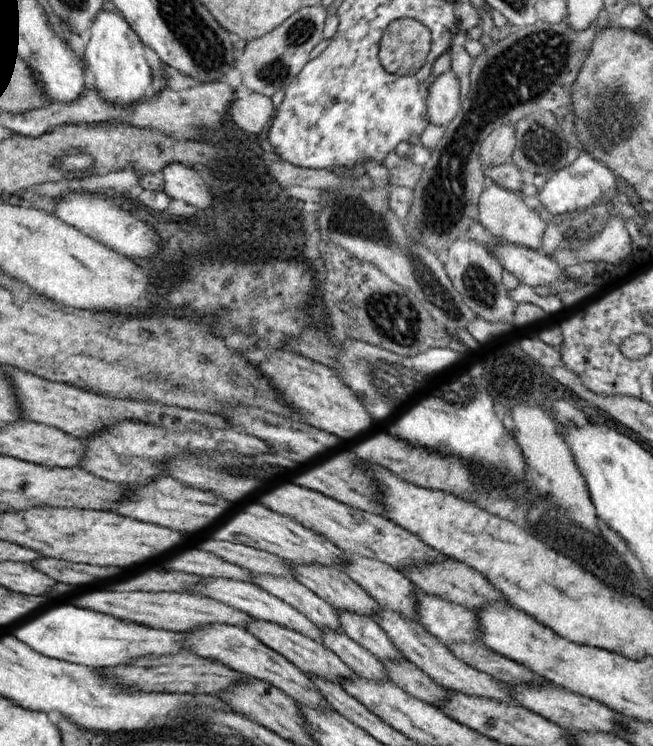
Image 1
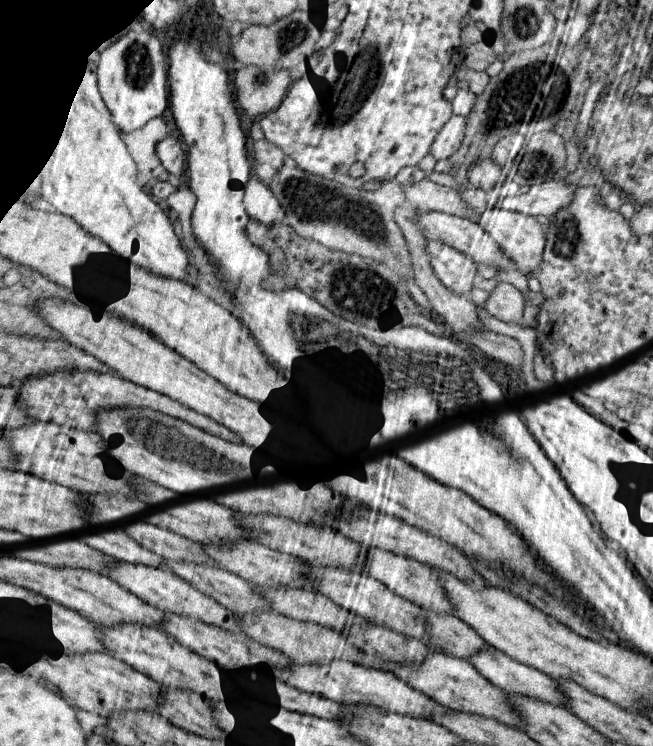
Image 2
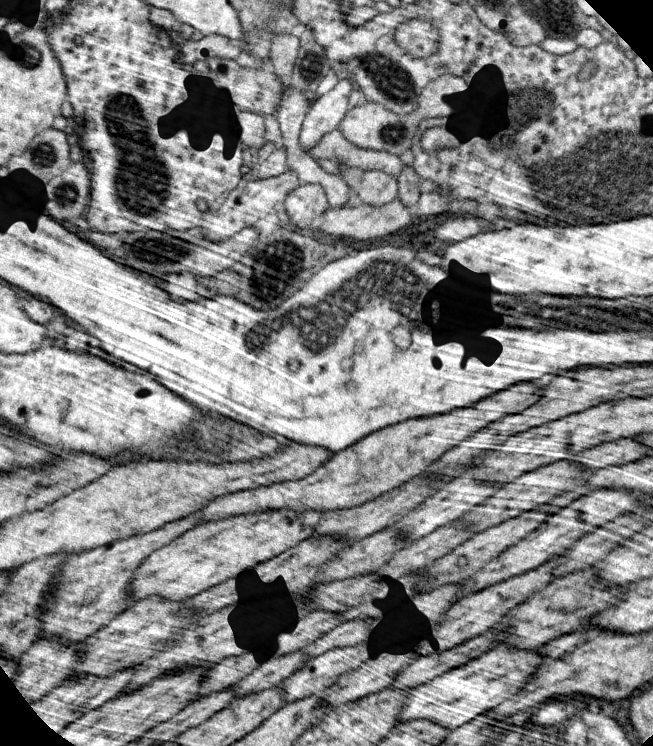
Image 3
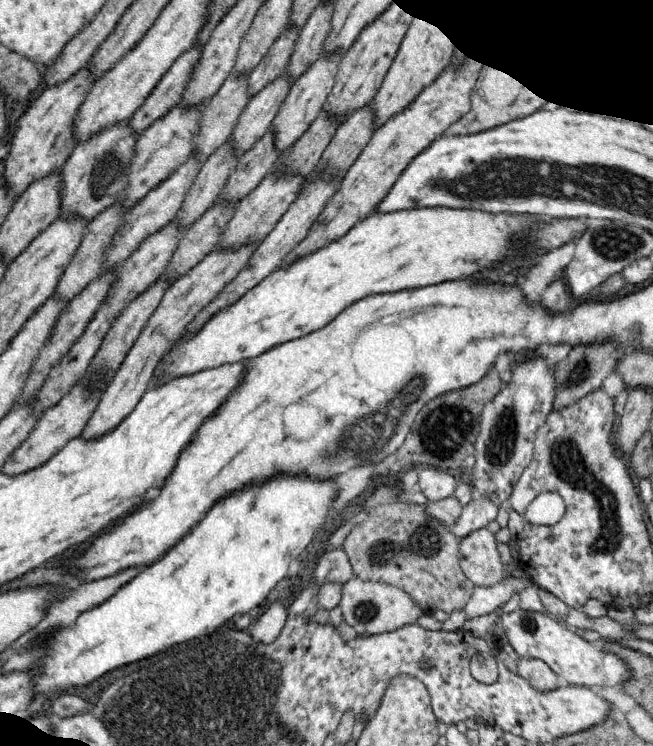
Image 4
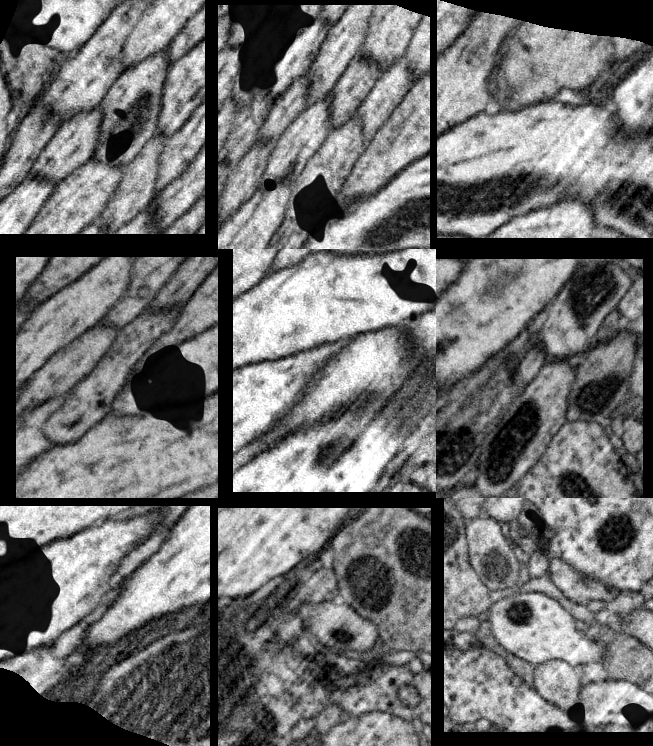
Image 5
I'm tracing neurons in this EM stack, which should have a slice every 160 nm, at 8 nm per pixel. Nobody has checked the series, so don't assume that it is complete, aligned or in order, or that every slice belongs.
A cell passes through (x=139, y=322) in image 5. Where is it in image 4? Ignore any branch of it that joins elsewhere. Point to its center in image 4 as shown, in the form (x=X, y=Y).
(x=67, y=420)

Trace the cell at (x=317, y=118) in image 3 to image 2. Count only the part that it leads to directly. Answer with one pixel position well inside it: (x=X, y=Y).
(x=545, y=200)

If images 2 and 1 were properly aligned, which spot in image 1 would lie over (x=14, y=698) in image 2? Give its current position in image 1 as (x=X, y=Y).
(x=3, y=697)

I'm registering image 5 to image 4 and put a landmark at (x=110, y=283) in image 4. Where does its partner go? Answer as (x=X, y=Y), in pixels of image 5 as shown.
(x=132, y=280)

